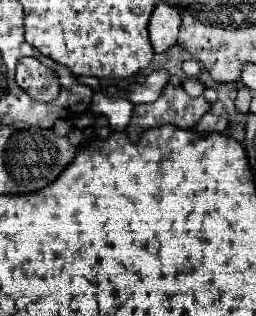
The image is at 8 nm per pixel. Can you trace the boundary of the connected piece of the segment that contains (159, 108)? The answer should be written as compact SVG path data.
M173 76L165 86L163 94L151 104L137 104L133 108L133 118L127 126L131 140L139 138L143 128L155 128L163 124L175 124L183 128L193 128L203 114L207 114L211 104L199 96L191 98L183 88L181 80Z

